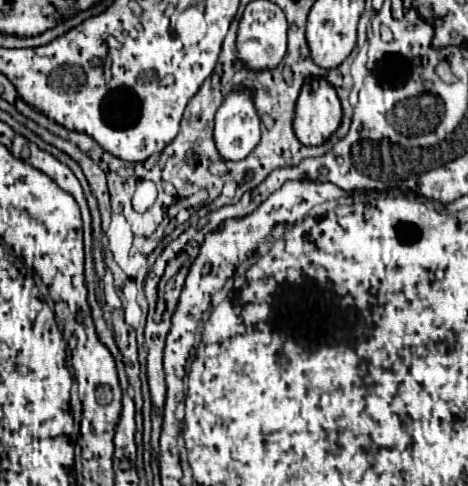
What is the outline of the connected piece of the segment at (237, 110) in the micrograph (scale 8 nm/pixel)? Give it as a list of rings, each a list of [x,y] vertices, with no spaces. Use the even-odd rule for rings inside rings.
[[[233,89],[225,95],[221,107],[215,115],[215,145],[223,159],[227,161],[241,161],[245,159],[259,143],[261,135],[261,121],[257,115],[257,109],[253,105],[253,93],[251,89]]]

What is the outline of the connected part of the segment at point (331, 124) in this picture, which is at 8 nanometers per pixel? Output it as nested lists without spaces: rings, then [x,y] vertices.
[[[319,79],[315,95],[303,87],[293,119],[295,137],[303,145],[323,145],[329,141],[329,137],[339,129],[341,119],[343,111],[339,97],[325,79]]]

